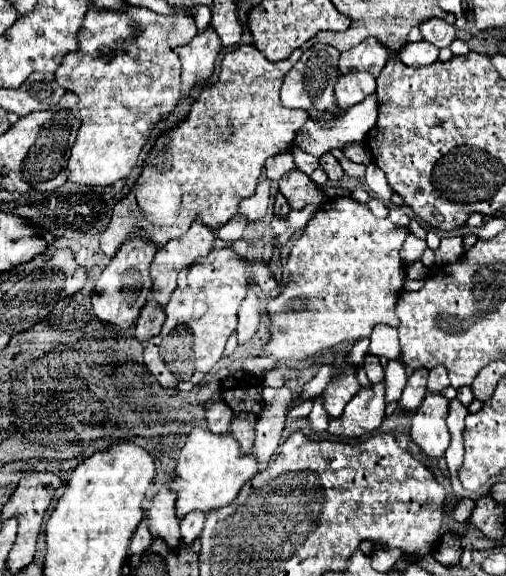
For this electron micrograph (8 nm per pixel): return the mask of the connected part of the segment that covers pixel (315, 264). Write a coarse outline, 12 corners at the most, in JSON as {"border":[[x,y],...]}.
{"border":[[322,204],[268,300],[264,376],[398,328],[408,228]]}

